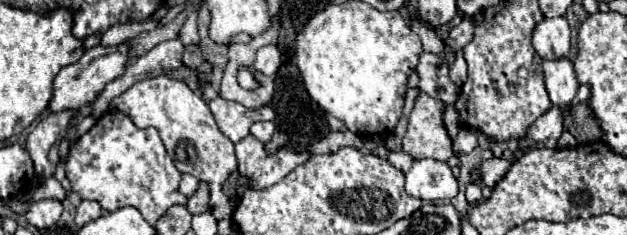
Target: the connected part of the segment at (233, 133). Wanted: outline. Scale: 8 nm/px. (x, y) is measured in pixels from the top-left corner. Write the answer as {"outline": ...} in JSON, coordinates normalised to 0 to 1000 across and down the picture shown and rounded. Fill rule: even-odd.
{"outline":[[[354,413],[338,421],[335,438],[338,489],[351,540],[351,557],[367,591],[367,600],[383,600],[399,566],[399,532],[418,506],[437,506],[437,472],[431,447],[411,455],[411,464],[396,464],[383,438],[364,438]]]}

